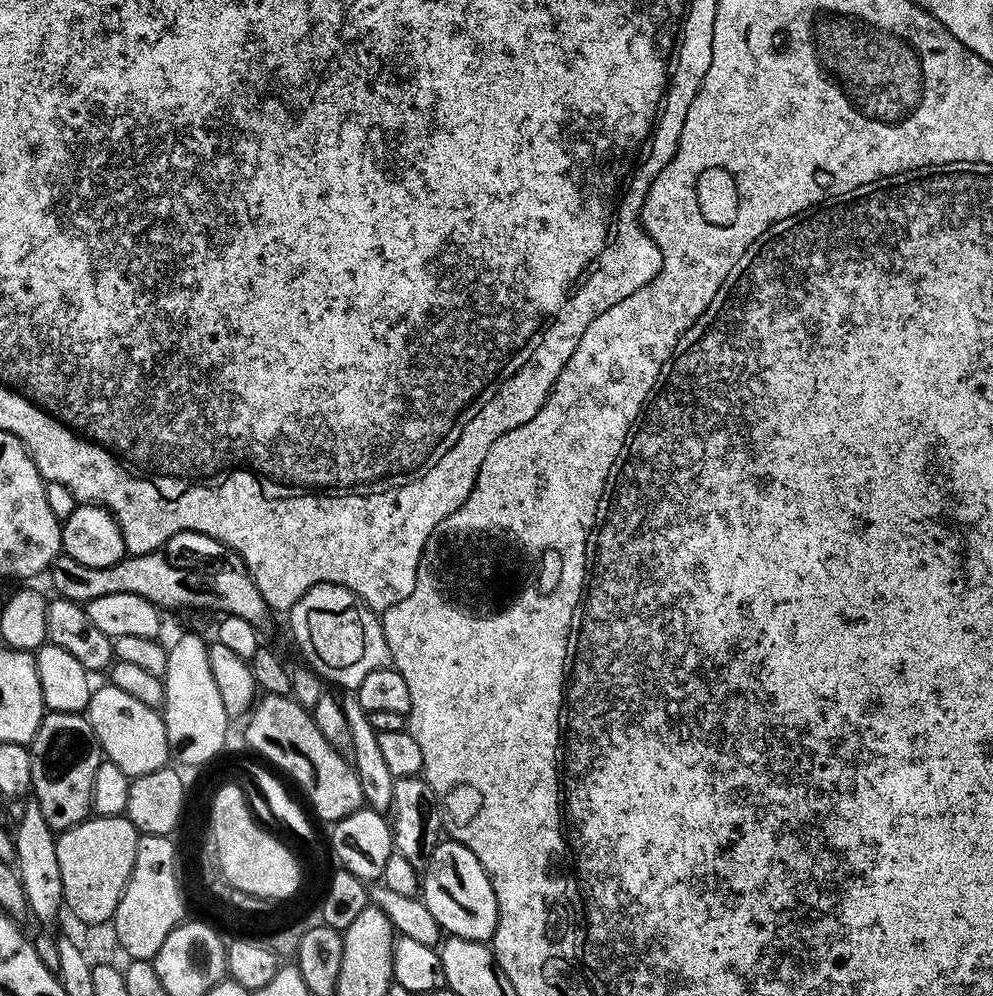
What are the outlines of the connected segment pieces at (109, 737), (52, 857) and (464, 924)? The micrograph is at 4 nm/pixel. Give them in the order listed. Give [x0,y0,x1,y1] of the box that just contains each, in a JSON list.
[[86,682,170,777],[13,795,63,925],[422,838,498,944]]

